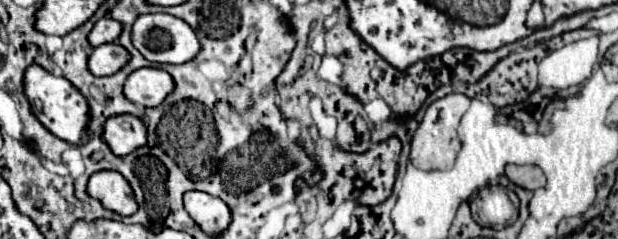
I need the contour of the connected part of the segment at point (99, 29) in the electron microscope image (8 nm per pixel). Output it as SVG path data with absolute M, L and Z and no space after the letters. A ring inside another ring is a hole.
M104 17L100 21L96 21L96 25L92 27L92 31L88 33L88 43L92 47L98 47L98 45L104 45L104 43L112 43L118 39L122 31L122 25L110 17Z

